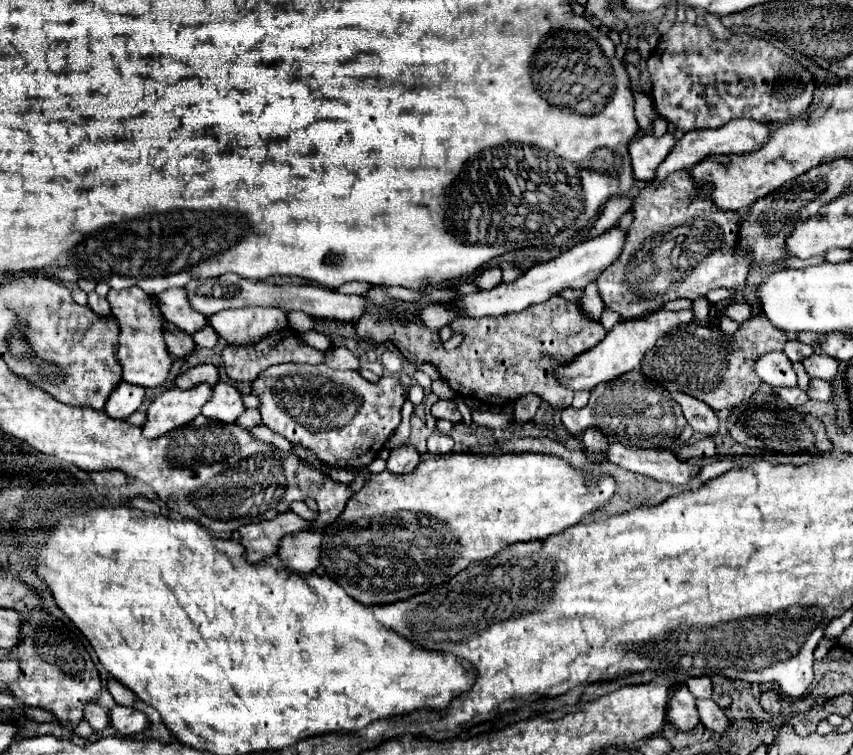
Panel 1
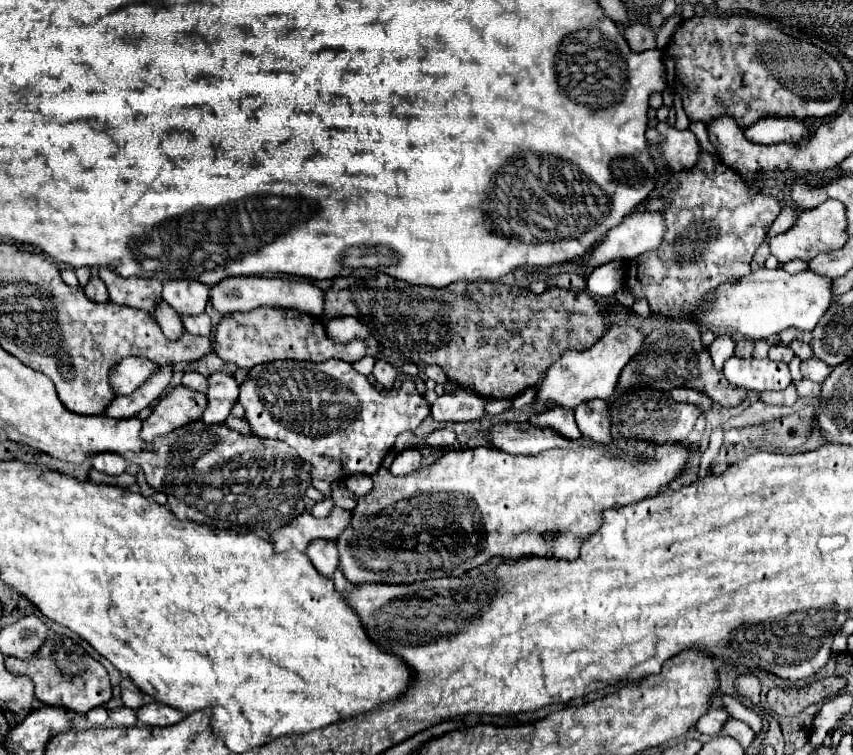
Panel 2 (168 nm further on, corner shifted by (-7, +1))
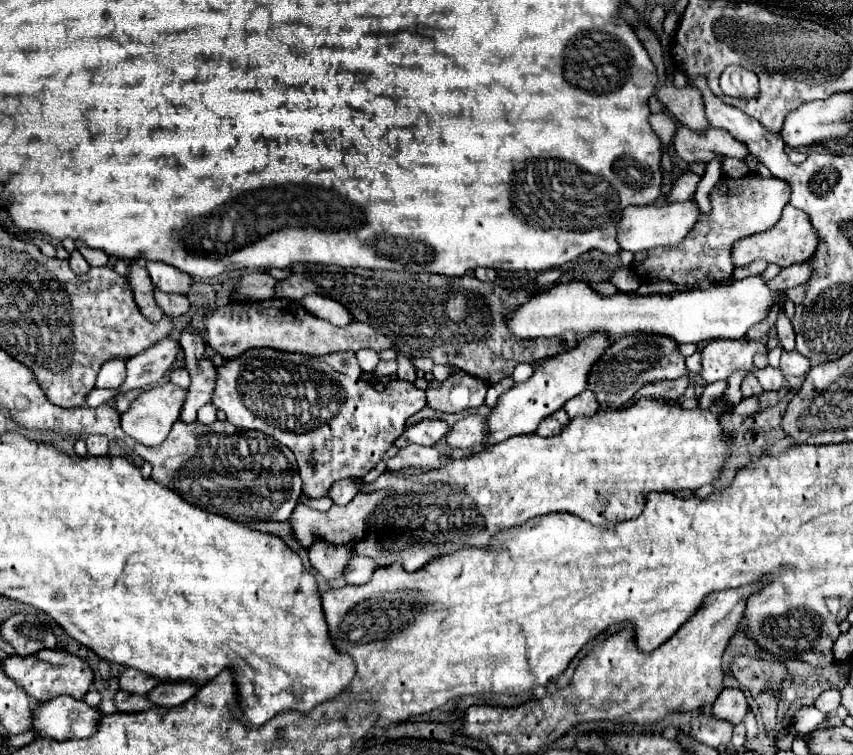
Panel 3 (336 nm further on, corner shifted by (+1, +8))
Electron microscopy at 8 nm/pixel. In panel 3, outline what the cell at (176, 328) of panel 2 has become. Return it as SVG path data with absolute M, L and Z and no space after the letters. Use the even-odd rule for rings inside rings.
M137 260L129 262L129 276L127 282L133 290L133 298L139 306L139 310L143 312L143 316L151 322L159 322L163 318L163 312L159 312L159 306L155 304L151 292L153 292L153 282L147 274L147 270L143 266L137 264Z

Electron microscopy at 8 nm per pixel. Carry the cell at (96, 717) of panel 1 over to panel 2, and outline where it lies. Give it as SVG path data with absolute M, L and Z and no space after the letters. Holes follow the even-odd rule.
M117 707L117 709L113 709L111 713L109 713L109 719L115 723L115 725L119 725L119 727L131 727L131 725L135 725L135 711L131 711L131 709L127 709L127 707Z

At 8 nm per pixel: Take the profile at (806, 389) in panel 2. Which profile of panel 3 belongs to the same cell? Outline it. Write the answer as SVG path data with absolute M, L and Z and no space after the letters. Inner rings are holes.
M759 368L759 372L751 372L759 384L763 386L763 390L779 390L785 384L785 376L779 372L779 368Z

